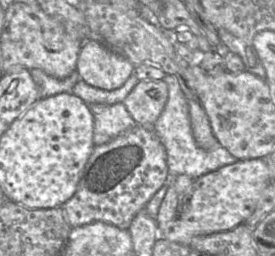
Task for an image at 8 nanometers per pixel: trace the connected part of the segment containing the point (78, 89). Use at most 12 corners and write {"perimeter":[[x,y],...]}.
{"perimeter":[[132,73],[114,90],[102,90],[80,79],[72,93],[87,104],[121,103],[139,82]]}

